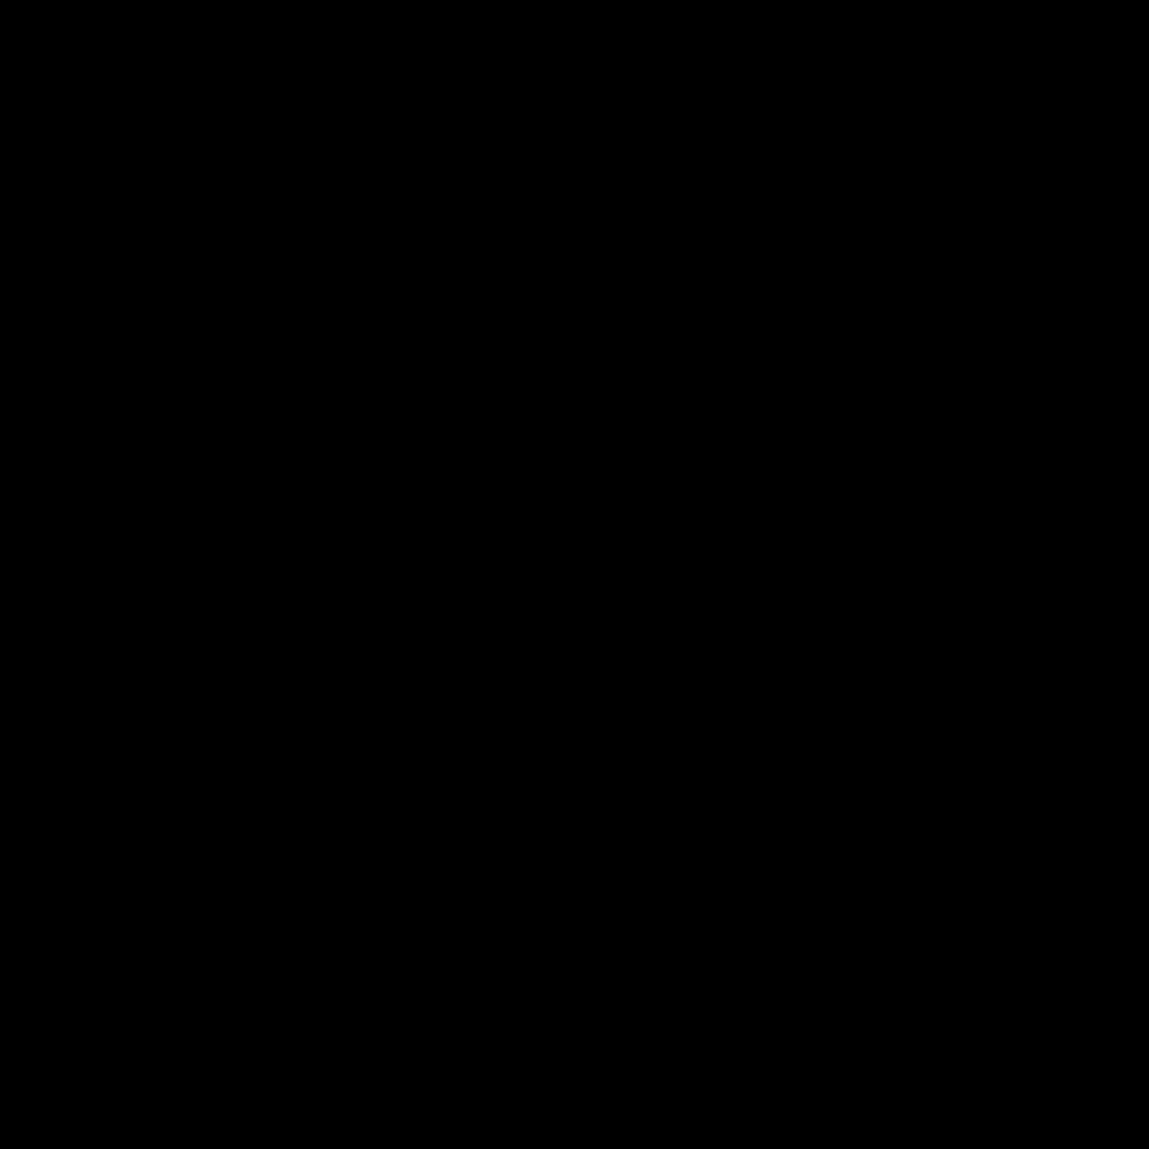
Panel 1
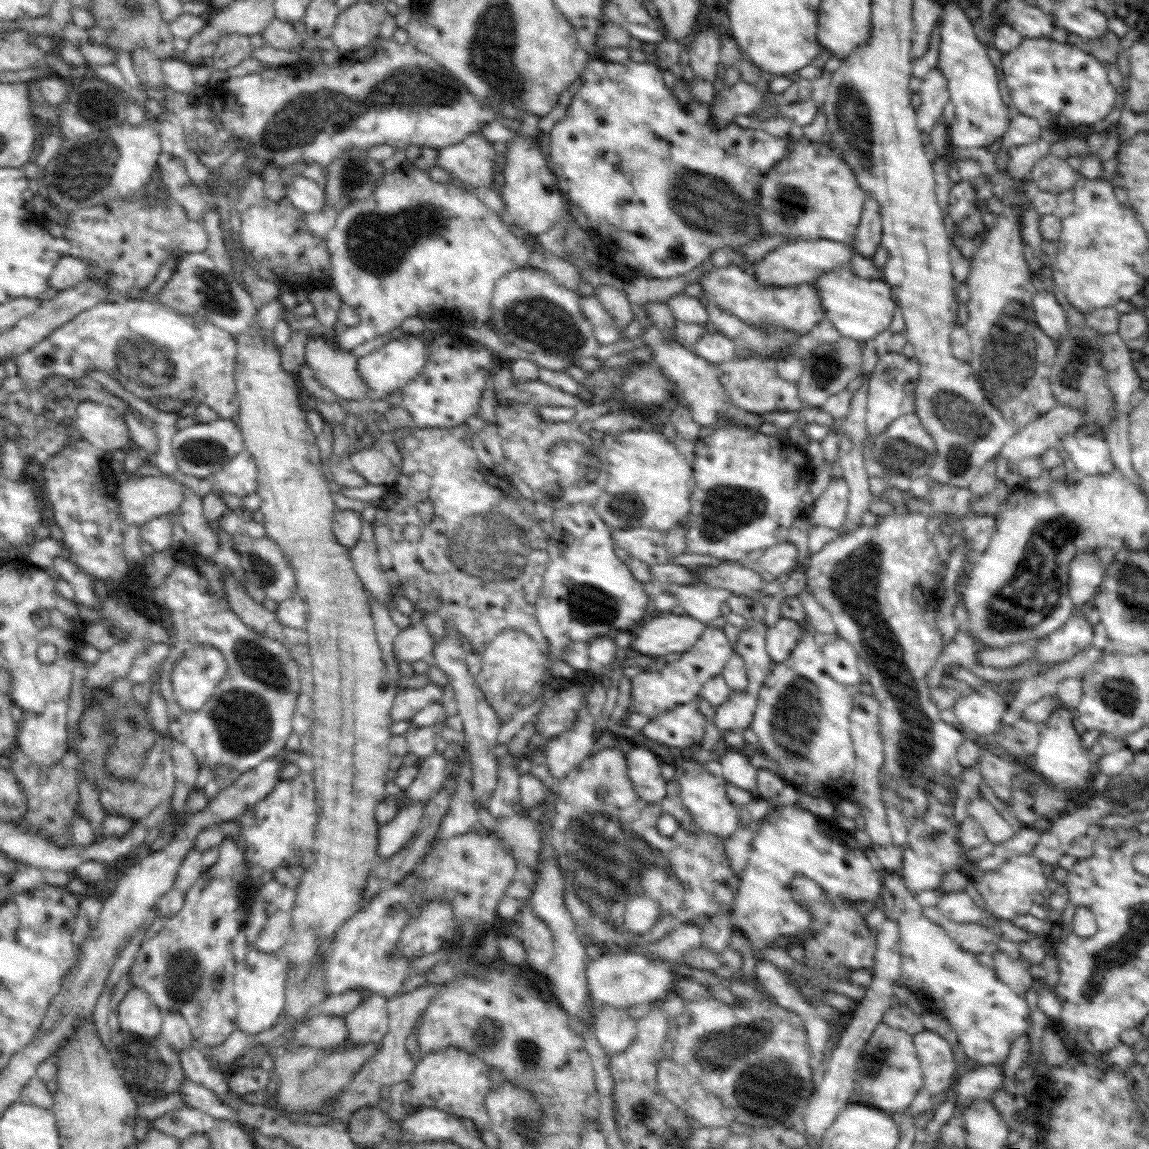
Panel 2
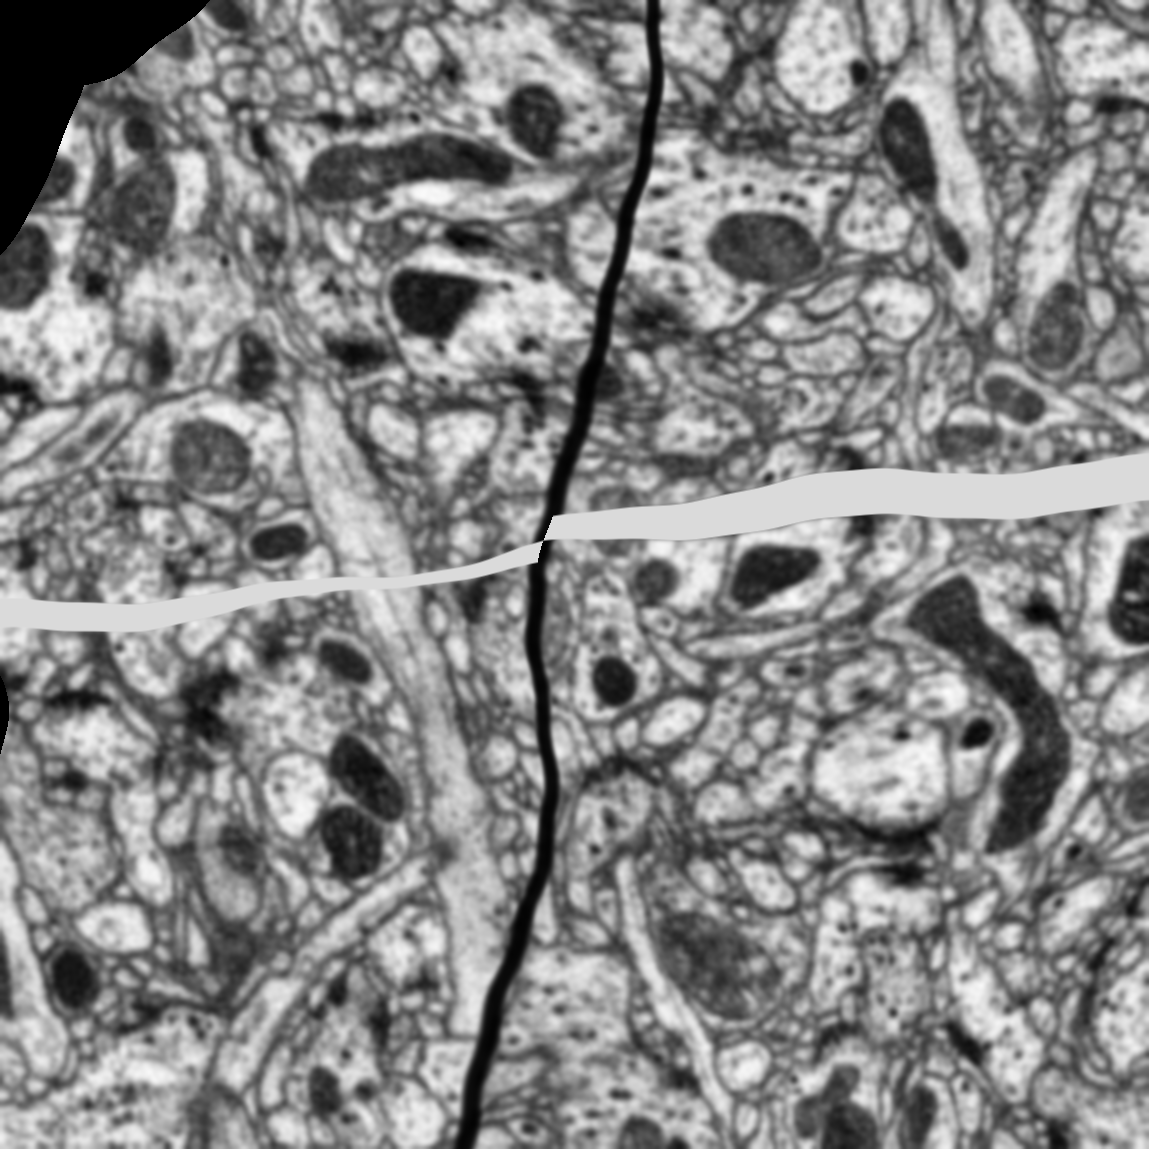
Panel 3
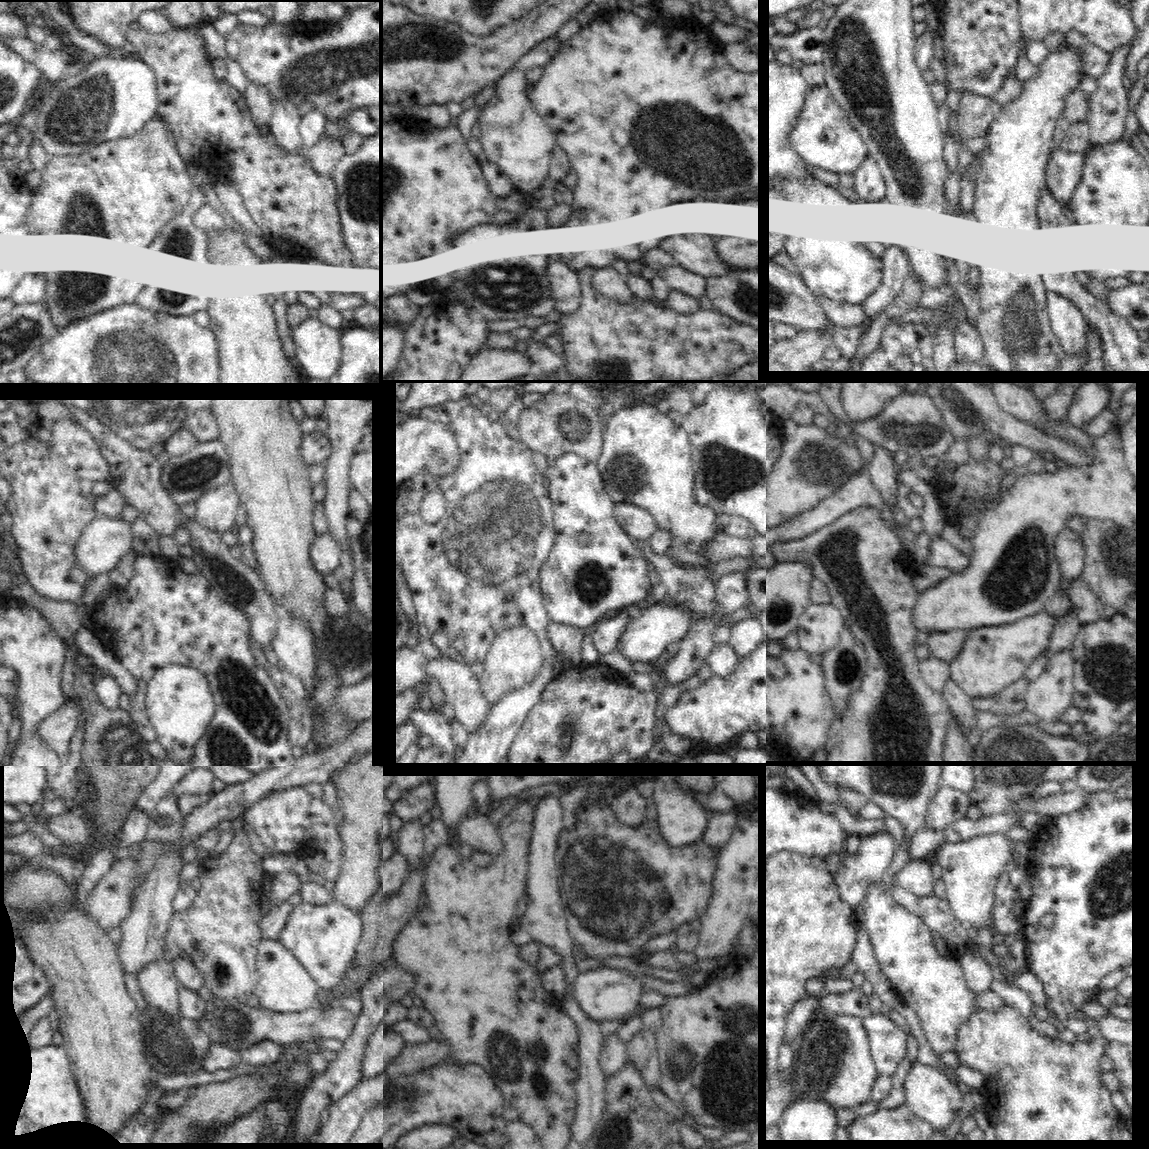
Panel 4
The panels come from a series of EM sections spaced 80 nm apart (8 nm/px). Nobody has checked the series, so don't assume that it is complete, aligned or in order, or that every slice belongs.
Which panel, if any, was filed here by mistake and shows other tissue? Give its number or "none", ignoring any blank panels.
none

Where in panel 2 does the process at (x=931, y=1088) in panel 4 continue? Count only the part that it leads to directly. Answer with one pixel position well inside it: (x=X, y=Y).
(x=986, y=1131)

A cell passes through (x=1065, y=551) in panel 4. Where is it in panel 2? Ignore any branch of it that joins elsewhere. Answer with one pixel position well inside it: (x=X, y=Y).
(x=1087, y=574)

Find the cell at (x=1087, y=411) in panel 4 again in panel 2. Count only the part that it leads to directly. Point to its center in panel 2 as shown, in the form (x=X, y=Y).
(x=1043, y=434)

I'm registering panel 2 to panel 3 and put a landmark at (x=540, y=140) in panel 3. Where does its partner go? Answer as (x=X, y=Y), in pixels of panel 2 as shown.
(x=492, y=60)

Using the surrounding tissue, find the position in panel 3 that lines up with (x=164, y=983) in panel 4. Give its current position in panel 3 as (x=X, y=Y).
(x=296, y=1134)

